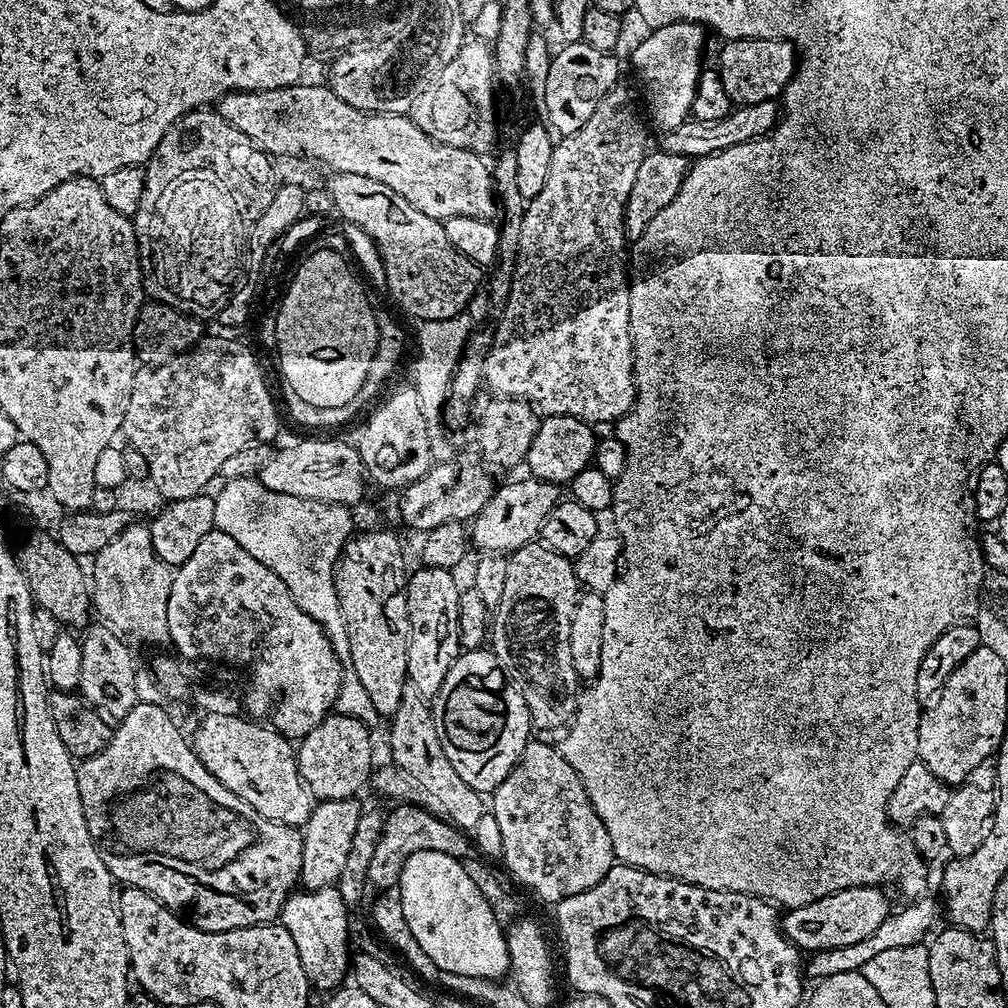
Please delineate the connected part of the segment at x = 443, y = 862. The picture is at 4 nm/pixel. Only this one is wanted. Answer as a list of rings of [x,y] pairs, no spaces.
[[[419,849],[406,858],[400,872],[398,891],[401,894],[402,914],[410,926],[410,934],[414,934],[418,944],[426,950],[441,973],[495,980],[509,971],[505,929],[494,916],[490,903],[474,886],[473,879],[466,874],[459,859],[438,850]]]

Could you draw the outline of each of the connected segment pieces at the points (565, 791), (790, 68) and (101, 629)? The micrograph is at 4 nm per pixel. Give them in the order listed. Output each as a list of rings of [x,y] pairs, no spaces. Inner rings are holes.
[[[529,739],[522,750],[520,761],[513,766],[510,774],[506,774],[495,792],[491,793],[490,810],[502,834],[502,864],[512,871],[512,876],[518,883],[525,884],[538,899],[545,900],[549,906],[555,906],[602,882],[602,878],[606,878],[612,868],[616,855],[612,849],[610,834],[606,834],[606,826],[602,826],[602,818],[598,818],[586,794],[586,786],[582,786],[582,778],[578,778],[574,766],[566,762],[555,743],[543,744],[536,739]]]
[[[728,40],[725,48],[720,52],[718,71],[726,94],[731,103],[736,106],[775,101],[783,97],[784,88],[798,71],[798,49],[788,40]]]
[[[107,622],[89,623],[80,641],[82,678],[78,689],[79,695],[83,696],[90,707],[112,722],[124,720],[126,714],[130,714],[130,710],[134,710],[138,702],[138,665],[127,643],[129,644],[129,641]]]

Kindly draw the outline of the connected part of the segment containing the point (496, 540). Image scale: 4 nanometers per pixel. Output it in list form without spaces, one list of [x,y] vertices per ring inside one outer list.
[[[527,478],[504,484],[493,491],[492,497],[470,524],[470,544],[473,549],[481,548],[484,554],[511,554],[522,546],[533,543],[540,535],[544,519],[562,499],[561,485],[545,480]]]

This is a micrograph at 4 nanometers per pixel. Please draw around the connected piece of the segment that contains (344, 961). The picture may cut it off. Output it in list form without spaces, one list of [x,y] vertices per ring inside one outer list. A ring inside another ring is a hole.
[[[335,885],[293,891],[284,904],[284,909],[280,911],[279,923],[284,925],[290,938],[294,938],[294,946],[298,946],[298,958],[302,962],[302,970],[306,970],[306,978],[313,989],[335,990],[345,983],[349,975],[349,915],[349,910],[343,904],[342,894]]]

